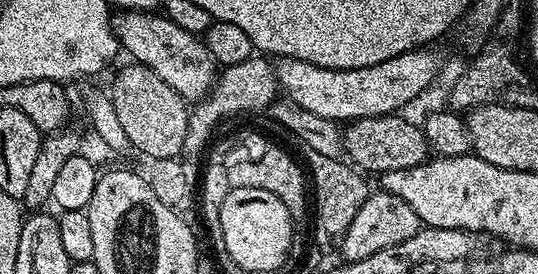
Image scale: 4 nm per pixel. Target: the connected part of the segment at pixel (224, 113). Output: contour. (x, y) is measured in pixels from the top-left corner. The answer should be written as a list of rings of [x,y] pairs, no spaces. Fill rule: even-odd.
[[[253,57],[238,65],[223,68],[211,94],[199,100],[191,108],[183,154],[185,156],[198,154],[207,145],[208,138],[211,137],[212,130],[219,125],[220,119],[228,119],[239,111],[260,111],[263,107],[264,110],[271,108],[277,95],[276,68],[267,58]]]

